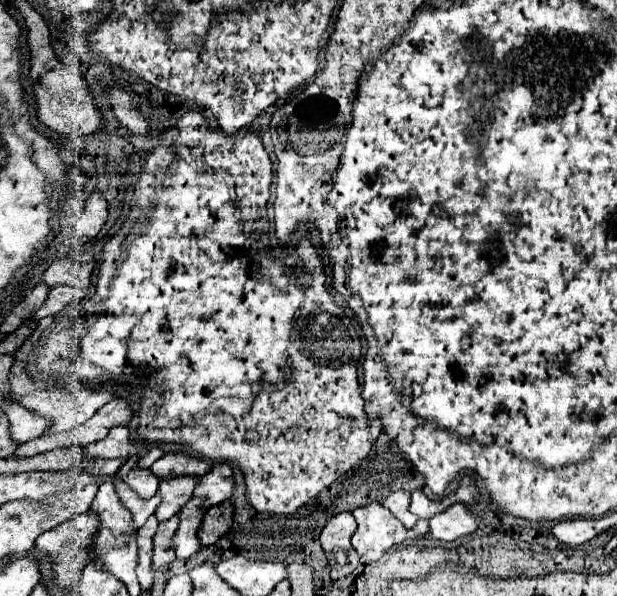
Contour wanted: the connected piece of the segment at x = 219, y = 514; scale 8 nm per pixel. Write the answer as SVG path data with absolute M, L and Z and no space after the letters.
M226 501L216 507L210 507L198 531L202 545L214 545L220 537L224 537L232 525L232 517L234 517L234 501Z

